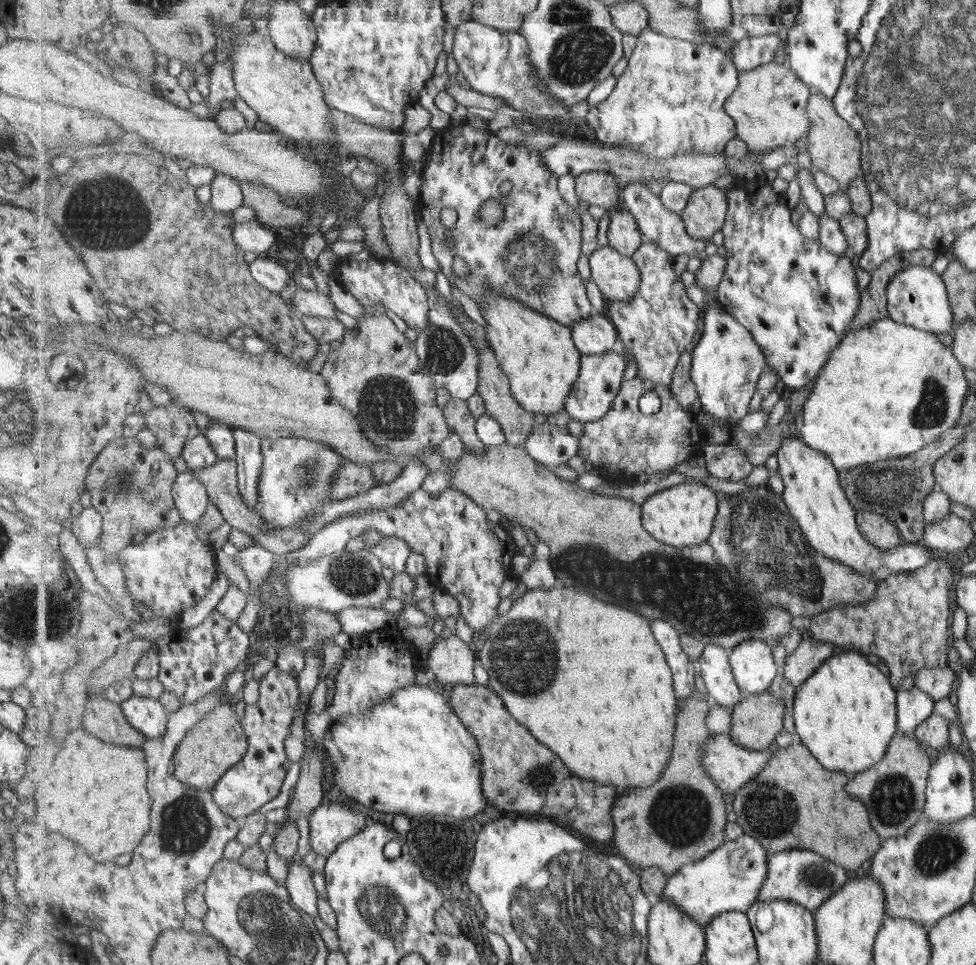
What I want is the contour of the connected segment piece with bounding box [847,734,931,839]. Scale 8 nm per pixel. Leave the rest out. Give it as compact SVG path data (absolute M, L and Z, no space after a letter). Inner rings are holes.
M898 734L897 736L892 736L888 742L888 748L883 758L876 765L869 767L869 770L859 772L859 774L847 784L847 792L859 796L859 798L867 804L869 814L871 814L871 820L873 820L873 828L875 828L877 835L881 836L881 839L905 835L908 828L915 825L922 817L921 810L924 808L926 802L927 772L930 771L929 764L931 764L931 762L929 762L927 754L917 746L917 743L912 735Z

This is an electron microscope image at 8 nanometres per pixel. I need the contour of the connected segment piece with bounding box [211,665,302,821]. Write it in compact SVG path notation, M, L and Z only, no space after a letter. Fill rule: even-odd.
M273 666L259 682L259 700L245 707L241 719L249 737L249 748L243 760L232 766L211 790L215 804L233 819L243 821L281 794L292 760L288 755L286 740L292 734L292 726L302 700L297 677Z

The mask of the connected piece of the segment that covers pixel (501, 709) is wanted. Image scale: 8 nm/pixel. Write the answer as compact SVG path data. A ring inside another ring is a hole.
M457 684L451 690L450 704L460 716L466 727L480 742L481 754L484 758L484 793L488 798L487 806L497 808L503 812L531 812L549 818L557 818L563 824L575 826L579 832L595 838L595 840L614 839L615 824L612 816L616 799L620 792L613 785L604 785L597 781L587 780L571 772L565 761L545 743L538 741L533 733L522 725L508 711L503 699L490 685Z

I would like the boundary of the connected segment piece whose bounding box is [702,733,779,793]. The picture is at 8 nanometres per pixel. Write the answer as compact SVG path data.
M730 733L715 734L711 735L704 744L703 766L721 790L725 793L736 793L744 784L756 779L756 776L765 768L778 748L776 740L773 740L773 744L767 750L749 750L744 746L735 744Z

